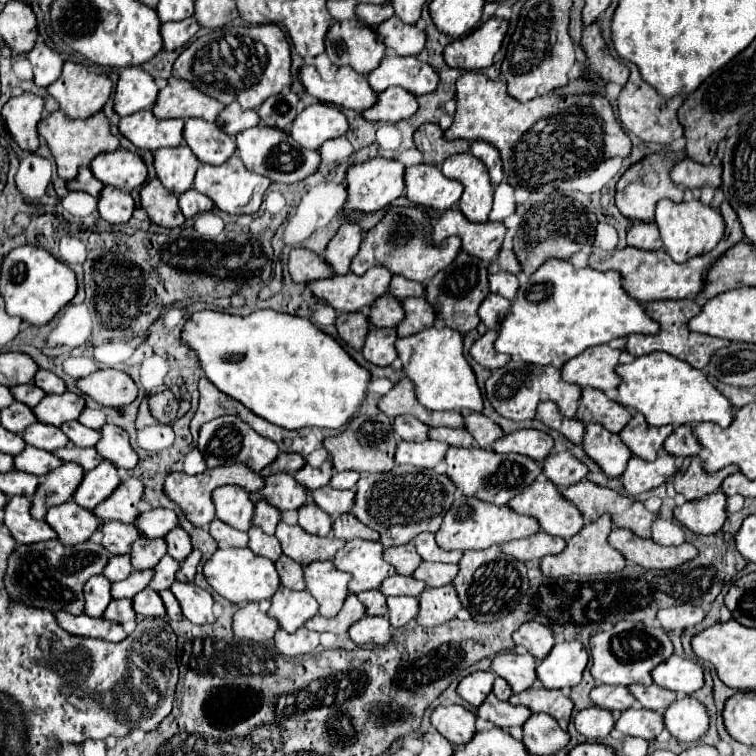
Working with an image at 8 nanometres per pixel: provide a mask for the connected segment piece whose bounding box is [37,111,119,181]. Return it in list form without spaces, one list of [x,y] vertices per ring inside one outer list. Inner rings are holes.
[[[55,111],[49,117],[41,119],[37,131],[47,141],[47,147],[49,147],[49,151],[55,157],[55,163],[57,163],[57,173],[63,181],[75,179],[77,169],[87,167],[97,155],[113,151],[113,149],[119,147],[119,139],[111,135],[109,121],[105,119],[103,113],[97,113],[97,115],[81,121],[81,119],[69,119],[63,111]]]

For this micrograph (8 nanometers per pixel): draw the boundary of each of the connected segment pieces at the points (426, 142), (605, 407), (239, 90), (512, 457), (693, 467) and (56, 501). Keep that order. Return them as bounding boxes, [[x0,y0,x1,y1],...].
[[415,123,469,165],[577,387,631,433],[173,25,291,109],[445,447,543,505],[673,455,739,501],[31,463,85,519]]

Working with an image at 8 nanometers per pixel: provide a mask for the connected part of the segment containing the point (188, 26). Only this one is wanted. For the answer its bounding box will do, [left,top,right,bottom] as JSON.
[161,17,199,51]

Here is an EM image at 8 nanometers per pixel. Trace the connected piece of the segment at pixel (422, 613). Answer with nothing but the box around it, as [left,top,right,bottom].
[417,585,463,627]

